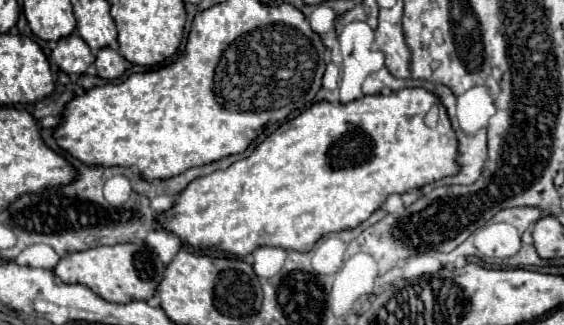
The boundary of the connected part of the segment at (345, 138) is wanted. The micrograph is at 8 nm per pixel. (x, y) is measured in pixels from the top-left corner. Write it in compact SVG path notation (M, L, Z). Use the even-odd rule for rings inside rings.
M402 89L398 93L390 93L390 95L366 95L362 99L356 99L352 103L328 103L328 101L320 101L314 103L312 107L308 107L304 113L300 113L298 117L282 123L270 137L266 137L254 151L250 157L240 159L236 163L232 163L228 169L224 171L214 171L206 177L198 177L192 183L188 183L178 199L174 201L172 209L164 211L158 215L156 225L158 229L172 233L176 237L182 239L182 243L186 243L192 249L206 249L206 247L216 247L228 255L236 255L236 257L244 257L248 253L252 253L256 247L262 245L272 245L272 247L282 247L288 251L310 251L314 247L314 243L334 231L342 231L342 229L352 229L358 227L362 221L366 221L378 207L382 207L384 199L390 193L406 193L410 189L420 189L426 183L434 183L446 175L454 175L458 173L458 163L456 163L456 155L458 155L458 141L454 135L454 129L450 125L450 119L446 115L446 109L442 107L442 103L438 101L436 95L428 93L426 89Z

